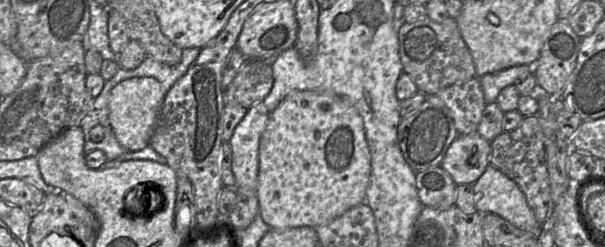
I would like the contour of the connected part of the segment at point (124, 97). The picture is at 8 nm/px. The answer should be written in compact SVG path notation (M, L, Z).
M132 77L115 85L109 96L109 122L118 142L135 152L149 145L163 105L165 94L160 82L154 77Z

